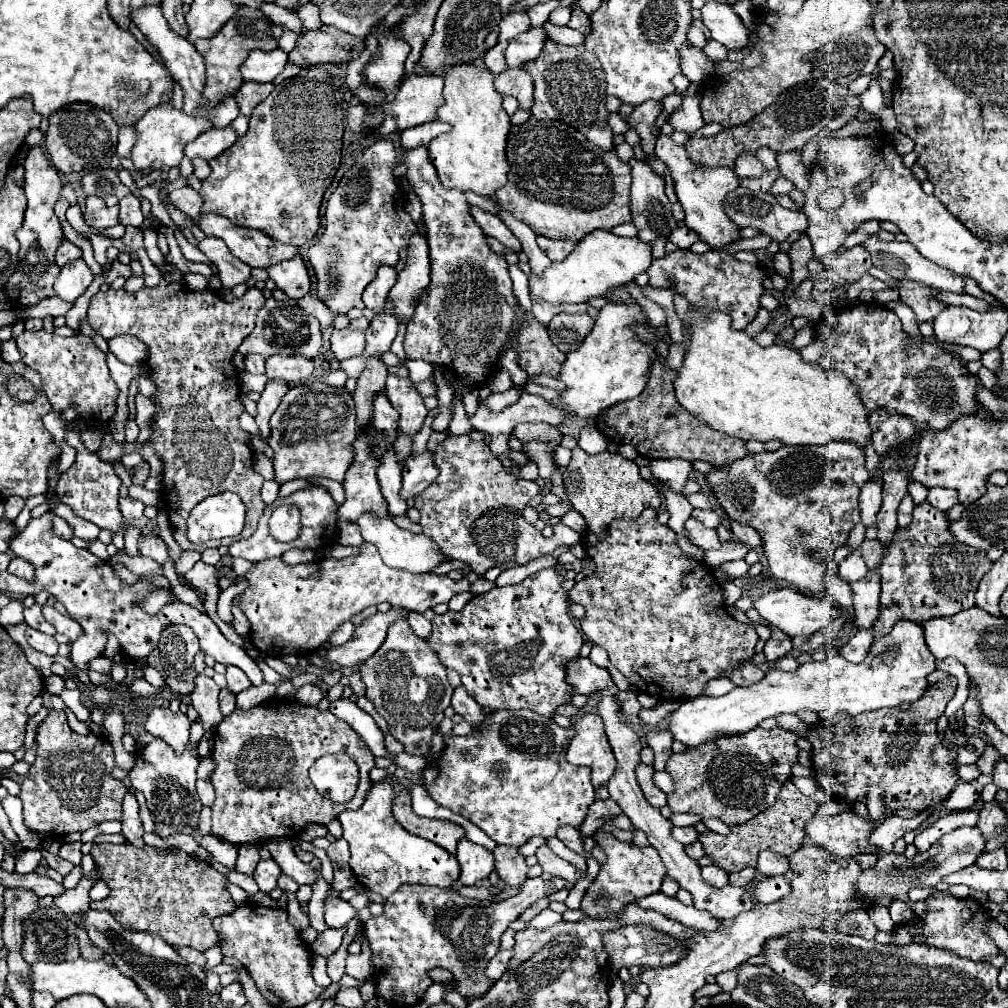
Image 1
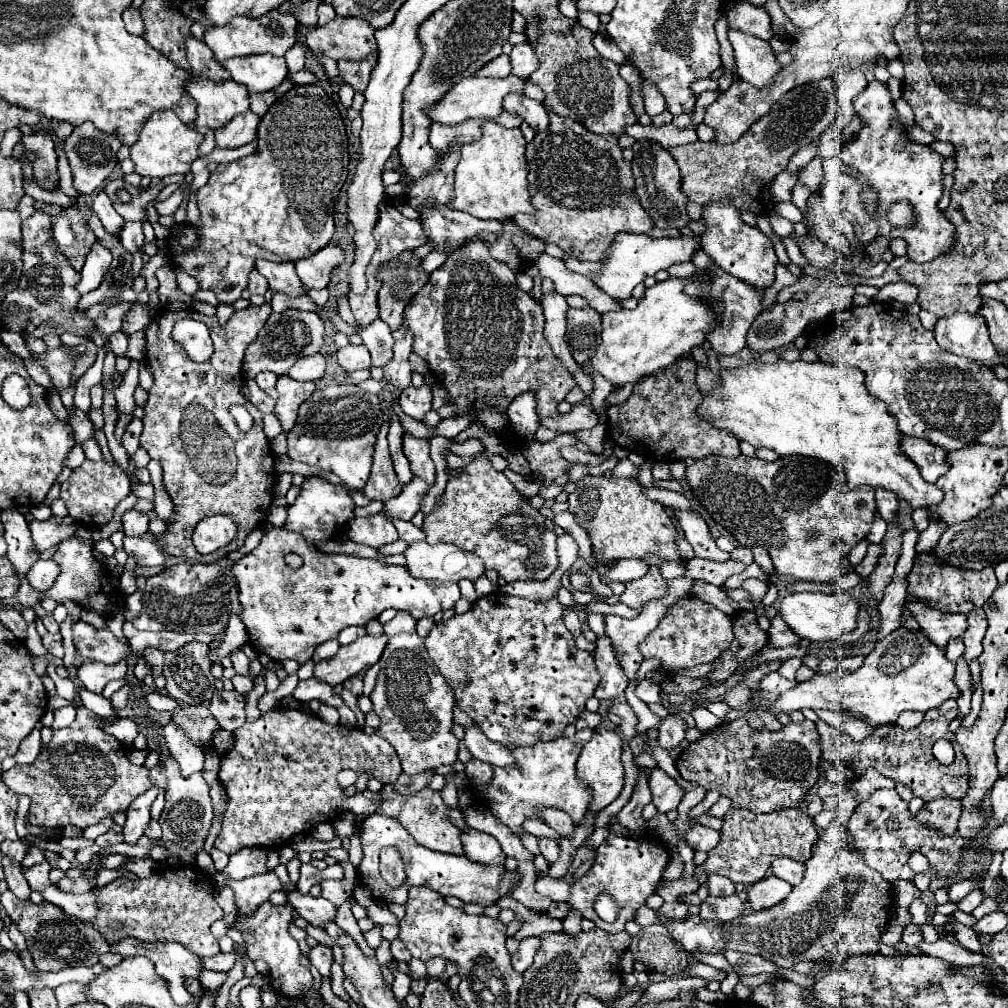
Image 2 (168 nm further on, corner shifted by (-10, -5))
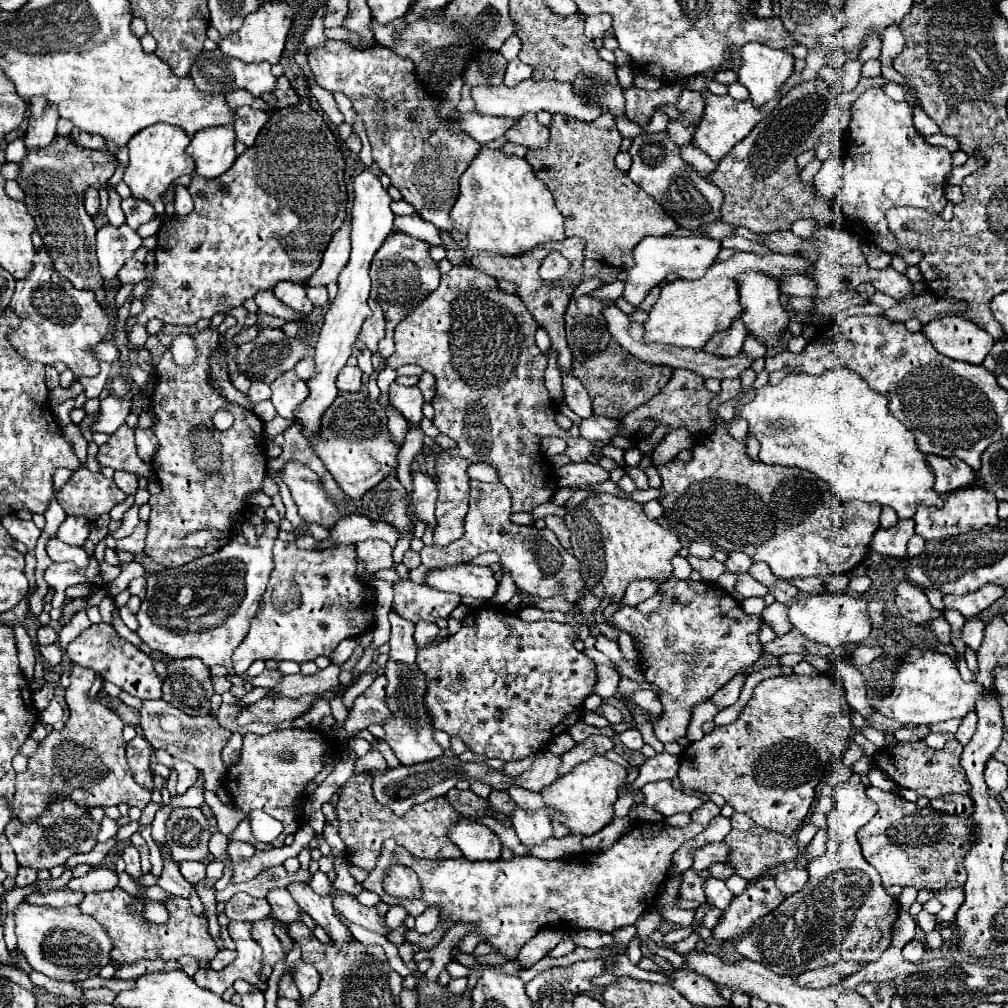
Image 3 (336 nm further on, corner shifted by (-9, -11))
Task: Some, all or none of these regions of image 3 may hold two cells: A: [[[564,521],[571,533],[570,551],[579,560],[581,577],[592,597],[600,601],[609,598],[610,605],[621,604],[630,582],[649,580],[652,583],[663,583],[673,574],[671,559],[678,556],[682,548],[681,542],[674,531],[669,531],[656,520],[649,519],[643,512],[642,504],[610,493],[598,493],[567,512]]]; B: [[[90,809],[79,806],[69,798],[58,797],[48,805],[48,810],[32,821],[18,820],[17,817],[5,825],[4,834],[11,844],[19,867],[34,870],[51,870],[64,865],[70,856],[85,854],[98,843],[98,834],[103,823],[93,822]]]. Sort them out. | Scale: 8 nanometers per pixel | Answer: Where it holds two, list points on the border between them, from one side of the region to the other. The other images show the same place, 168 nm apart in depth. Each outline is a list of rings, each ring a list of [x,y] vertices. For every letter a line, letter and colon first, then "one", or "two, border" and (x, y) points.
A: one
B: one

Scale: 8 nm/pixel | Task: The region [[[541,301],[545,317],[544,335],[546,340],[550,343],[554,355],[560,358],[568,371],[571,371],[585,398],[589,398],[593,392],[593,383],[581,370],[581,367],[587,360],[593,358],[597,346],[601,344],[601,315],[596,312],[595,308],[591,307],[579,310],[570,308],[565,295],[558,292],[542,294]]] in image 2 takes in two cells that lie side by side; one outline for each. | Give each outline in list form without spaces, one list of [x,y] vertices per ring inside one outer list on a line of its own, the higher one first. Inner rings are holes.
[[[558,292],[542,294],[541,305],[545,317],[544,335],[550,343],[552,351],[557,358],[560,358],[564,367],[571,371],[576,379],[577,386],[584,393],[585,398],[593,392],[593,383],[581,370],[581,366],[572,358],[572,353],[565,342],[567,330],[566,313],[570,306],[566,302],[565,295]]]
[[[595,308],[568,309],[565,342],[572,358],[582,367],[601,344],[601,315]]]

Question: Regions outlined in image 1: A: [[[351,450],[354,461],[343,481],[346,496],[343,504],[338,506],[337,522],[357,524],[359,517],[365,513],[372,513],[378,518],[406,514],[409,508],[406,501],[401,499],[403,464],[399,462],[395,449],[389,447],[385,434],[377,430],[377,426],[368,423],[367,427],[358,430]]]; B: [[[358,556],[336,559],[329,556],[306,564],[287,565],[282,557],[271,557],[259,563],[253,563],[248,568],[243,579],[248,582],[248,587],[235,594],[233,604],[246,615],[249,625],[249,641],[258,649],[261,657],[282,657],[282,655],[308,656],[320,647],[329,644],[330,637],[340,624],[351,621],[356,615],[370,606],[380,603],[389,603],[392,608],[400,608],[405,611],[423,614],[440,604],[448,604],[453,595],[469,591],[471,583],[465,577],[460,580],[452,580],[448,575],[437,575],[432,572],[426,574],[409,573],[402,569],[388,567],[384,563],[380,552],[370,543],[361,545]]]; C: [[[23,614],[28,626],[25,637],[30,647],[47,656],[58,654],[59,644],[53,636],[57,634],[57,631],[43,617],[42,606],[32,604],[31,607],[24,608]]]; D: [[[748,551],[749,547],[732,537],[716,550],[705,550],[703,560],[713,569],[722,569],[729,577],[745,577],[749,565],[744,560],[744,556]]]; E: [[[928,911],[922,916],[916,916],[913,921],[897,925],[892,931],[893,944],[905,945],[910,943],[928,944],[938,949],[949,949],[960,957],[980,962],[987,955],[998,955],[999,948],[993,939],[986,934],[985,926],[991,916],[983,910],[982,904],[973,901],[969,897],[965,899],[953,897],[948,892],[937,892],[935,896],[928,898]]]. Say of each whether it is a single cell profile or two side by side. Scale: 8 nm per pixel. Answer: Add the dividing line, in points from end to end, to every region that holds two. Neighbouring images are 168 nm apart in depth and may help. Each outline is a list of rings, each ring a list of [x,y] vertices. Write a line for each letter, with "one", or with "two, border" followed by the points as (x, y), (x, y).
A: two, border (388, 446), (379, 459), (376, 480), (381, 494), (385, 498), (386, 510), (389, 515)
B: one
C: two, border (28, 626), (32, 626), (52, 636)
D: two, border (743, 560), (741, 558), (727, 560), (716, 567)
E: one

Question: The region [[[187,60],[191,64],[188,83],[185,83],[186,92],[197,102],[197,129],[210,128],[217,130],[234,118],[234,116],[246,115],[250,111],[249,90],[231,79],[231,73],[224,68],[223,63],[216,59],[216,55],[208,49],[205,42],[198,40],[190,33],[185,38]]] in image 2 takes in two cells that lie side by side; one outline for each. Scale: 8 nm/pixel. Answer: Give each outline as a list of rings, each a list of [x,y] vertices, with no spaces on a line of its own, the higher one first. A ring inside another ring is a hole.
[[[191,33],[185,38],[185,49],[187,60],[191,64],[190,73],[200,74],[215,82],[231,79],[231,73],[224,68],[223,63],[217,61],[216,55],[208,49],[205,42]]]
[[[190,73],[186,92],[197,102],[197,129],[217,130],[234,118],[250,111],[249,90],[233,79],[215,82]]]

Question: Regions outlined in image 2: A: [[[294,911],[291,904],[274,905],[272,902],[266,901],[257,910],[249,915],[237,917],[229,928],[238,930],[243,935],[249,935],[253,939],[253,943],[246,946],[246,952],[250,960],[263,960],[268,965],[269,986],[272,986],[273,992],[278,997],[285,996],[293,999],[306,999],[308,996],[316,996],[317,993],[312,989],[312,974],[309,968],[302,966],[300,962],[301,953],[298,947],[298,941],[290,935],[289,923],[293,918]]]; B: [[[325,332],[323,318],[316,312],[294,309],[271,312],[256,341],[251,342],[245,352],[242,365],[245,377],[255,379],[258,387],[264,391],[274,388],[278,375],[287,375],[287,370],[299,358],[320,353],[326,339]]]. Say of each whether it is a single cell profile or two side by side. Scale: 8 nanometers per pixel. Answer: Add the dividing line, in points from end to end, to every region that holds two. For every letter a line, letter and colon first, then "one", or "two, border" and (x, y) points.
A: one
B: two, border (279, 374), (266, 370), (260, 371), (255, 378)

